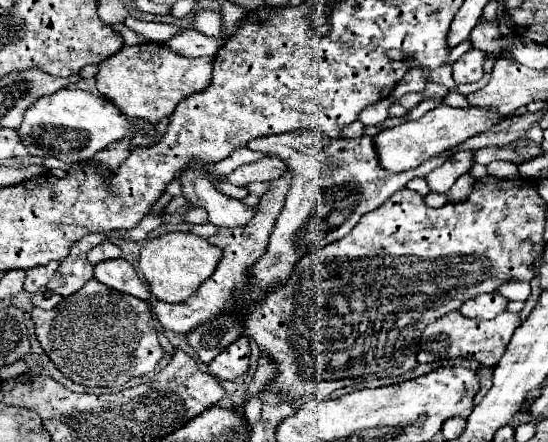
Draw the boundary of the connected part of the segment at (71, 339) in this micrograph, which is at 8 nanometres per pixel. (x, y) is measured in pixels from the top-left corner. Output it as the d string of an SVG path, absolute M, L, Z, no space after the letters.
M89 279L77 293L55 309L31 311L35 335L53 365L73 383L87 387L123 387L131 377L154 371L163 357L149 304L137 297L113 291L97 279Z

